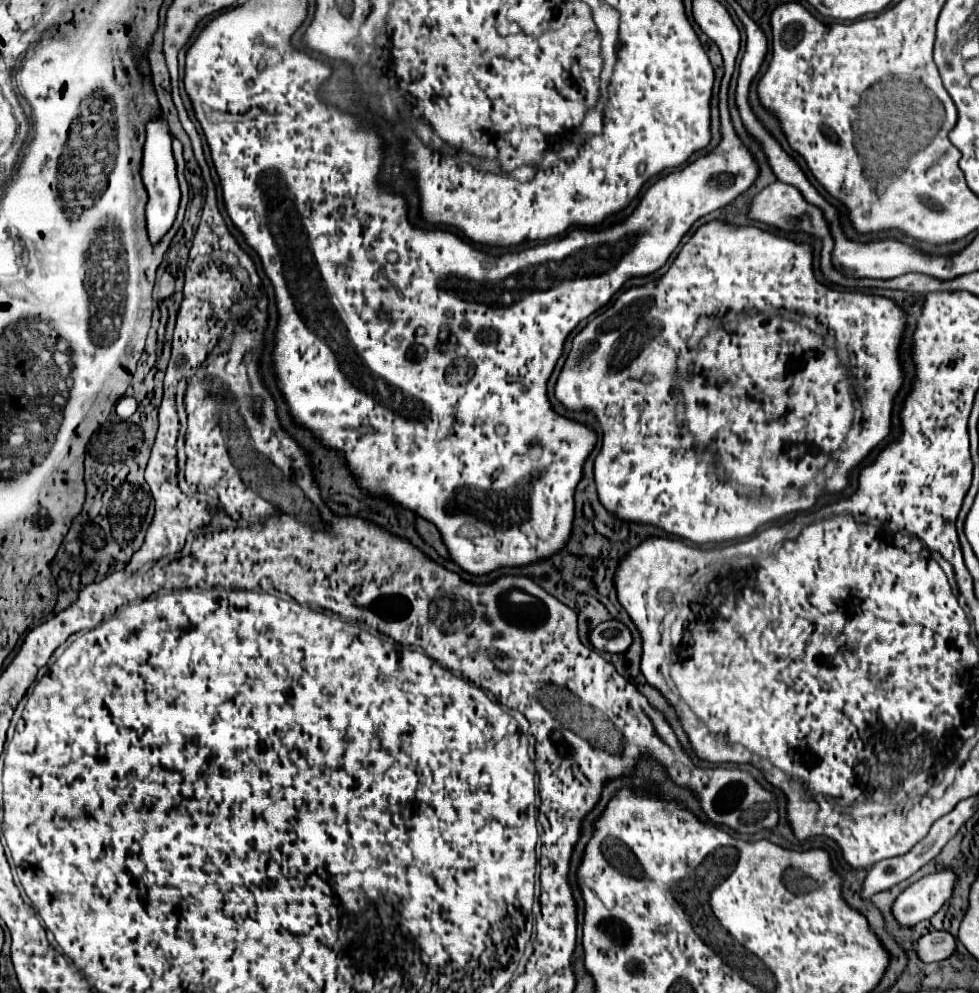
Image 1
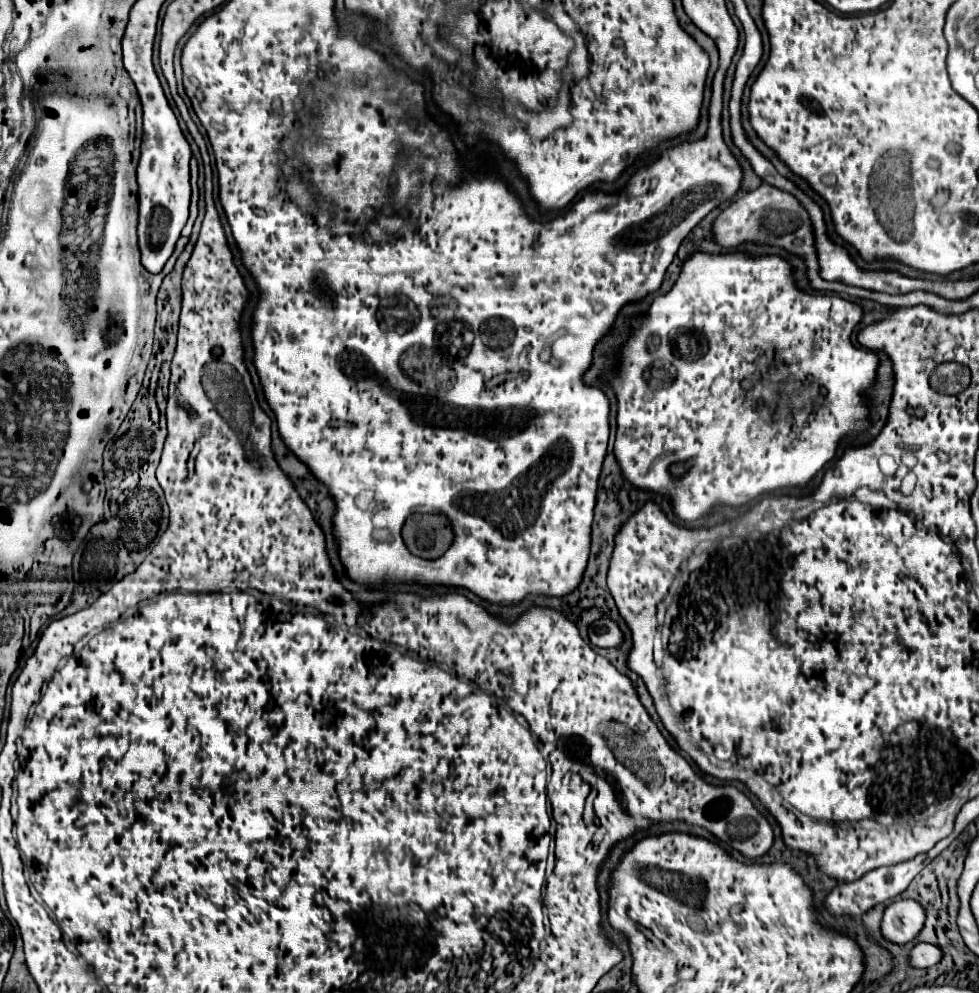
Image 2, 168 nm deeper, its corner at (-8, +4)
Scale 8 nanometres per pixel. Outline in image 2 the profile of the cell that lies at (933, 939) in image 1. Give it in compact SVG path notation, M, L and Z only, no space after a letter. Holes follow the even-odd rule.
M918 943L910 951L910 965L916 969L934 967L940 959L942 959L942 951L940 951L940 947L936 947L932 943Z

